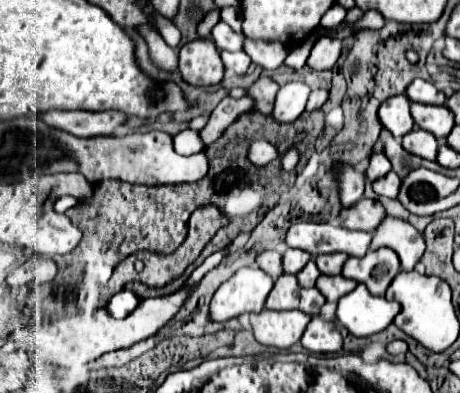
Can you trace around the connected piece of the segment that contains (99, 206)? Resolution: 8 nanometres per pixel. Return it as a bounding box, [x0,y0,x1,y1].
[65,111,281,255]

